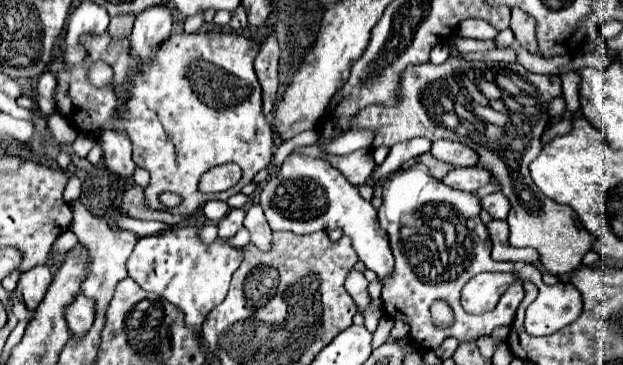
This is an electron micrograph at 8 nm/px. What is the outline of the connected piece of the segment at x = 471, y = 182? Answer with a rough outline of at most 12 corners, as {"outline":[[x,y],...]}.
{"outline":[[452,168],[442,182],[476,192],[492,180],[484,168]]}

